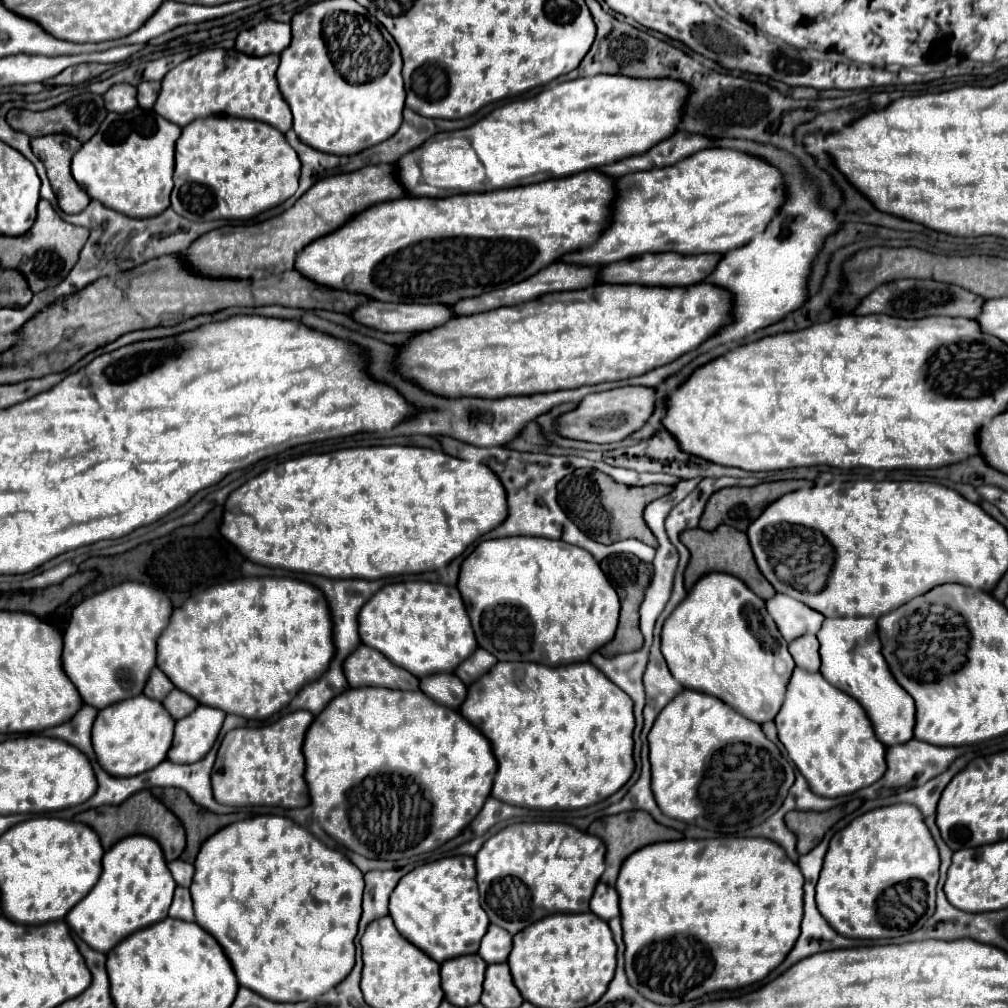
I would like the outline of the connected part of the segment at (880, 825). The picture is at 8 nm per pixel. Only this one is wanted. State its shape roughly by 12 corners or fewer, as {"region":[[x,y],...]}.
{"region":[[913,805],[829,843],[817,909],[891,939],[935,913],[939,851]]}

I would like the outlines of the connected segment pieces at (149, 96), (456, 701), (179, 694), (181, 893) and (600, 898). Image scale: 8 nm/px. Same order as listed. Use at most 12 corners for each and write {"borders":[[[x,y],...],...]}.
{"borders":[[[145,81],[137,87],[141,109],[153,109],[161,83]],[[455,673],[423,677],[421,691],[459,709],[467,687]],[[181,689],[165,697],[163,705],[175,719],[187,717],[199,703]],[[175,889],[169,917],[195,921],[189,889]],[[599,883],[591,897],[591,913],[603,921],[619,915],[617,891]]]}

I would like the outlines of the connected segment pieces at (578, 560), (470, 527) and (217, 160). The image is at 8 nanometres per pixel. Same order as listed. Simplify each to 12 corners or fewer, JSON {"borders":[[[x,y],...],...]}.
{"borders":[[[489,539],[459,583],[499,661],[589,661],[619,623],[591,553]],[[299,456],[225,503],[259,565],[435,571],[499,527],[483,463]],[[197,119],[175,149],[171,209],[251,219],[301,161],[275,127]]]}

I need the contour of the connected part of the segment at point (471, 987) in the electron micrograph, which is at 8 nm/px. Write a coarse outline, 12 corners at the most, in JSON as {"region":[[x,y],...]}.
{"region":[[441,963],[441,989],[457,1007],[479,1003],[487,963]]}

